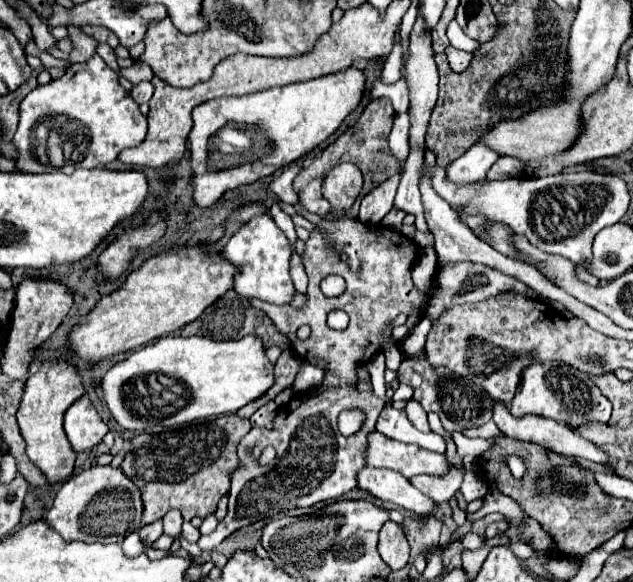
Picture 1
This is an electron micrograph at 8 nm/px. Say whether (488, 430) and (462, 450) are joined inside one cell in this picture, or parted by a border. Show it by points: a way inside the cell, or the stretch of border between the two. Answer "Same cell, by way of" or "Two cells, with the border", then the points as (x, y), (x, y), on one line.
Two cells, with the border (465, 433), (465, 435), (467, 437), (470, 437), (471, 439), (488, 439), (495, 437)

